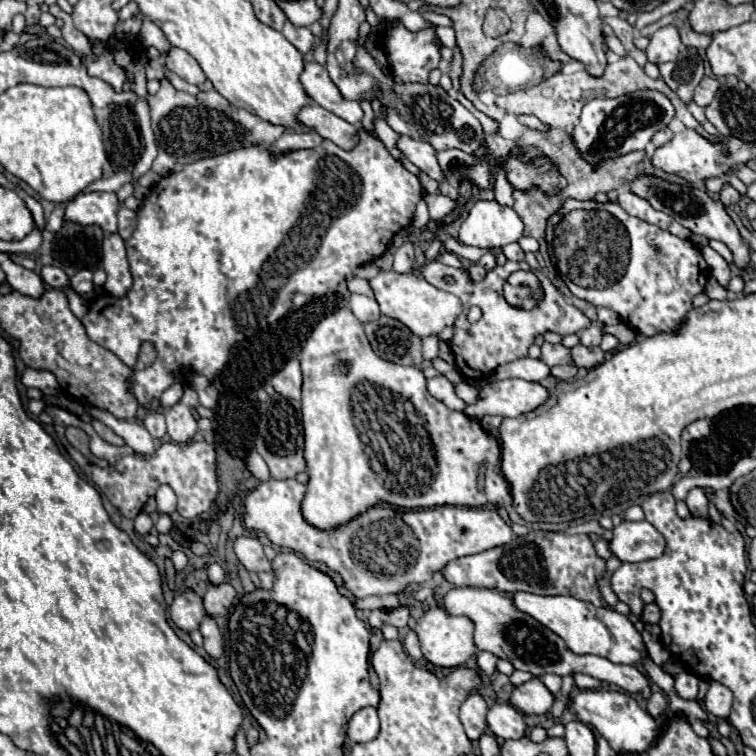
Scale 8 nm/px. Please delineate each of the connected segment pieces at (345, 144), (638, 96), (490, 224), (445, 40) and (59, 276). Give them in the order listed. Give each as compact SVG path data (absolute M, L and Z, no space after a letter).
M305 105L297 113L297 121L313 131L317 131L323 139L331 139L341 149L351 149L357 143L357 127L335 117L331 111L323 109L321 105Z
M637 89L629 95L621 95L615 99L593 99L585 105L579 123L573 129L573 139L581 155L595 163L605 157L617 157L629 151L645 149L651 137L669 127L675 119L673 103L655 89Z
M477 201L459 233L459 241L483 249L499 249L523 235L523 221L513 207L497 201Z
M437 27L437 35L445 47L455 49L455 31L451 27Z
M43 267L41 269L41 277L43 277L45 285L55 287L55 289L63 289L67 285L67 281L69 281L65 271L59 269L59 267Z

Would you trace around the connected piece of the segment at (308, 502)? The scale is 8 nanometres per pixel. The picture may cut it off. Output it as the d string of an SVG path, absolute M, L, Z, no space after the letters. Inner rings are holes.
M339 309L327 315L313 329L301 351L301 372L302 424L305 433L305 461L309 473L301 513L307 523L319 529L337 529L367 509L377 507L379 503L389 503L401 509L437 505L485 507L487 503L499 507L513 505L511 483L495 471L497 463L501 461L501 447L497 439L479 421L469 419L463 411L453 411L441 401L433 399L425 387L425 375L417 367L401 367L377 357L365 339L363 323L349 309ZM353 415L357 425L371 425L375 433L375 441L371 439L371 449L381 463L377 473L369 467L371 457L361 447L361 437L357 435L357 427L353 427ZM481 463L487 463L487 479L483 491L477 489L477 473Z

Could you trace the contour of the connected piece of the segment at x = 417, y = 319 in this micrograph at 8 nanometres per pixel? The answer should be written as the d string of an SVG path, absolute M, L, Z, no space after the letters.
M379 271L371 281L369 281L375 301L381 307L381 313L405 323L417 337L427 337L427 335L437 335L443 327L451 327L457 315L461 313L461 301L431 283L427 283L421 275L415 275L413 271L409 273L397 273L397 271Z

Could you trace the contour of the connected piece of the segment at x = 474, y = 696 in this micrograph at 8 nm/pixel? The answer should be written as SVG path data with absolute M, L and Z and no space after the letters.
M471 693L467 701L463 701L459 717L465 727L465 733L471 741L479 739L485 731L485 715L487 715L487 703L479 693Z

